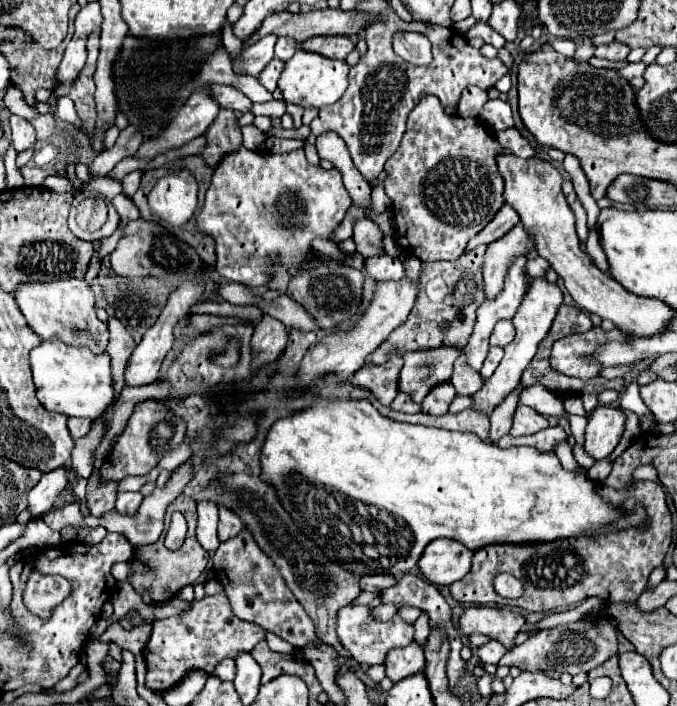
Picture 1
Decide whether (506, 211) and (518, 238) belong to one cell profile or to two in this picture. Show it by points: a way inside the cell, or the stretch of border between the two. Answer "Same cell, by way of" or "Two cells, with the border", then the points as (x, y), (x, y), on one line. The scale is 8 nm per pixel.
Two cells, with the border (487, 246), (490, 243), (493, 243), (494, 241), (501, 239), (506, 233), (510, 232), (510, 229), (513, 229), (514, 226), (516, 226), (519, 223)

